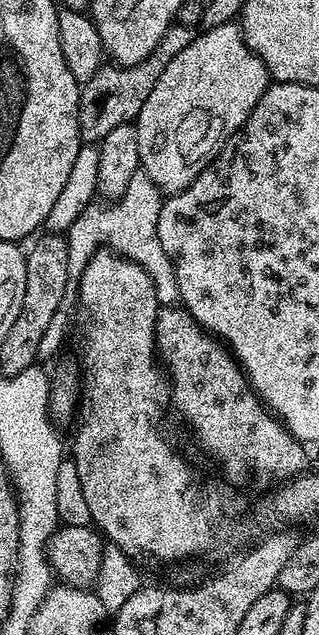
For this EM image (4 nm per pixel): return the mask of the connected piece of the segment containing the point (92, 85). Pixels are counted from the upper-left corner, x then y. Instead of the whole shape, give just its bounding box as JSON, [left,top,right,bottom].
[79,22,194,142]

